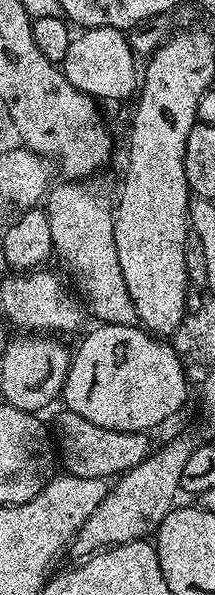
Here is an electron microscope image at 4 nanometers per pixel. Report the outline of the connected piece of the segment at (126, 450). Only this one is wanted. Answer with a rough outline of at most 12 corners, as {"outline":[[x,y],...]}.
{"outline":[[62,408],[51,429],[70,477],[113,479],[150,455]]}

